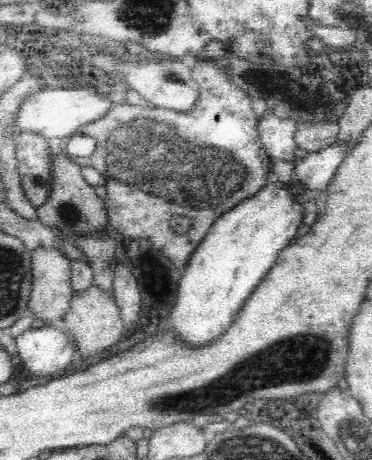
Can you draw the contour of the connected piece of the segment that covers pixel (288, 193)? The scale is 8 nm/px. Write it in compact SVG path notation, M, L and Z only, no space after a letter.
M294 175L292 178L289 183L283 183L276 177L271 177L255 195L240 201L220 215L201 240L201 244L191 253L179 279L177 305L171 313L170 324L187 344L201 345L223 333L238 307L277 261L278 253L294 242L305 217L303 213L306 207L301 205L301 197L309 197L309 193L299 180L294 179Z

